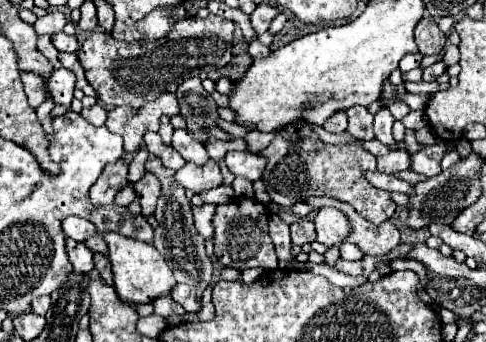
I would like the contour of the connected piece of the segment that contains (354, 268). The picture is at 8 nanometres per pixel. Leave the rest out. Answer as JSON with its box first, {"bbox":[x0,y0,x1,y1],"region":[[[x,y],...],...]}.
{"bbox":[336,259,364,277],"region":[[[338,259],[338,261],[336,261],[336,267],[338,267],[342,273],[348,273],[348,275],[352,275],[352,277],[362,277],[362,273],[364,273],[362,259],[358,259],[358,261]]]}

